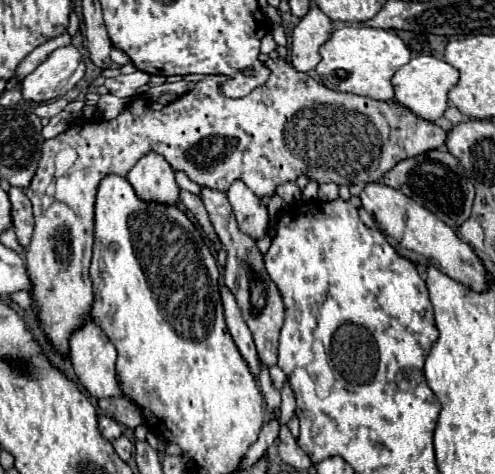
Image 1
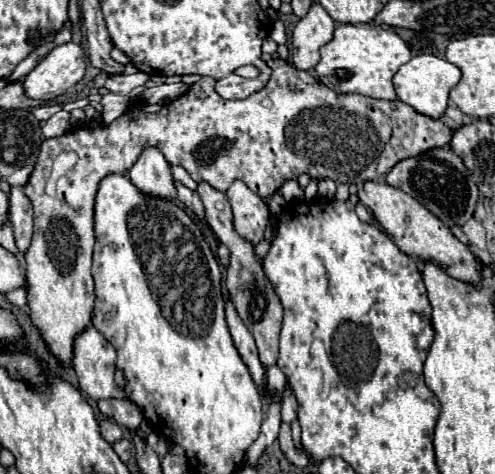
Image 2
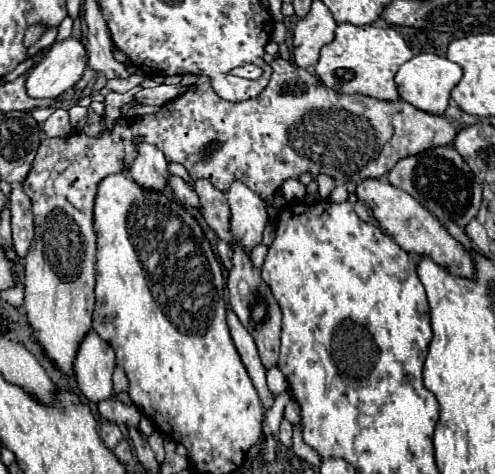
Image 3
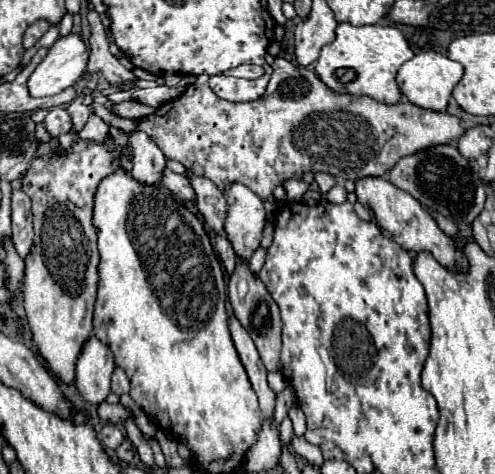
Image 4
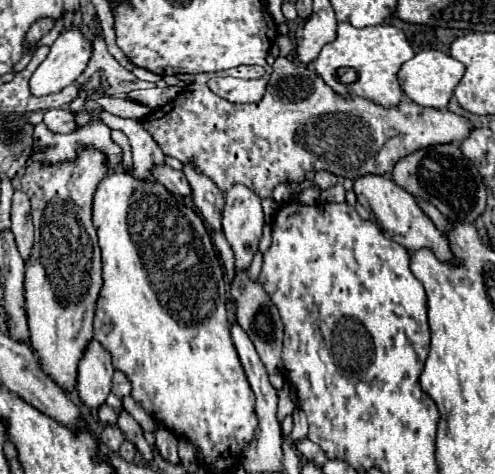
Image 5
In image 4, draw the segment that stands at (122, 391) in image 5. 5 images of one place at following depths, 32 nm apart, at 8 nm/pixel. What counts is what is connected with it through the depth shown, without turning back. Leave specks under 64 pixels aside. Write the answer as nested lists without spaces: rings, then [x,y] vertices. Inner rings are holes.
[[[116,368],[114,374],[112,374],[112,392],[120,396],[120,394],[124,394],[124,392],[128,392],[128,390],[130,390],[130,380],[128,380],[128,376],[124,374],[122,368]]]

